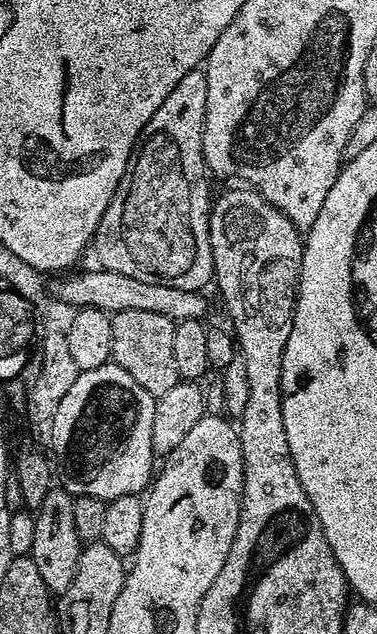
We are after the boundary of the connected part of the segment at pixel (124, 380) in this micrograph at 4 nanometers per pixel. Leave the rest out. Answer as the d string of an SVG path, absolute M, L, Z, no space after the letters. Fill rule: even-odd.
M108 361L108 363L101 365L97 369L79 372L77 381L73 381L73 385L69 385L69 393L65 393L65 397L61 397L61 405L57 405L57 413L53 413L51 434L49 436L51 447L55 450L55 455L59 458L60 465L63 466L63 475L71 482L69 490L72 496L88 495L89 497L97 497L104 501L110 501L117 497L125 497L126 495L139 495L148 490L149 484L153 479L151 459L153 460L155 455L151 441L155 400L156 396L150 395L145 389L141 389L141 385L137 385L137 381L133 381L133 377L129 377L129 373L125 373L125 369L121 369L114 361Z

